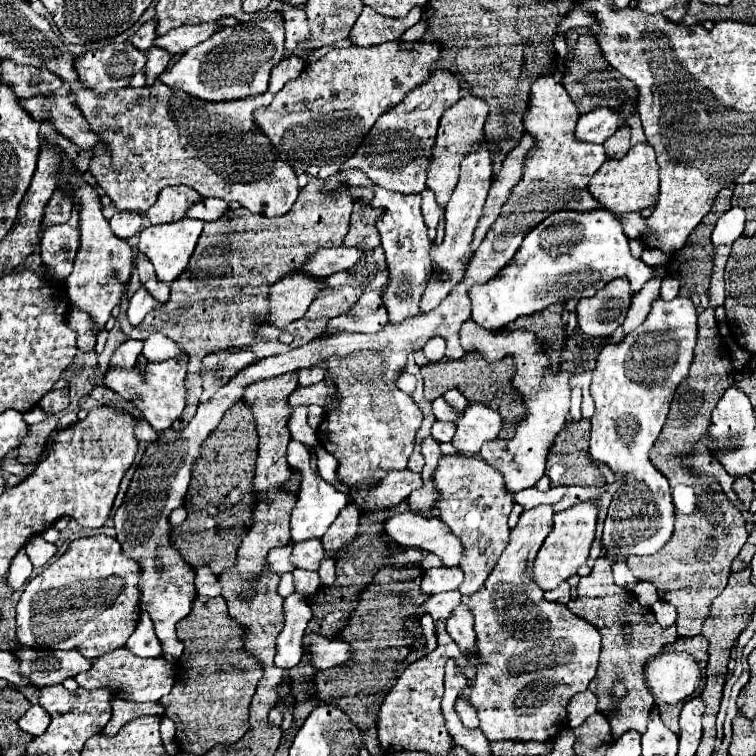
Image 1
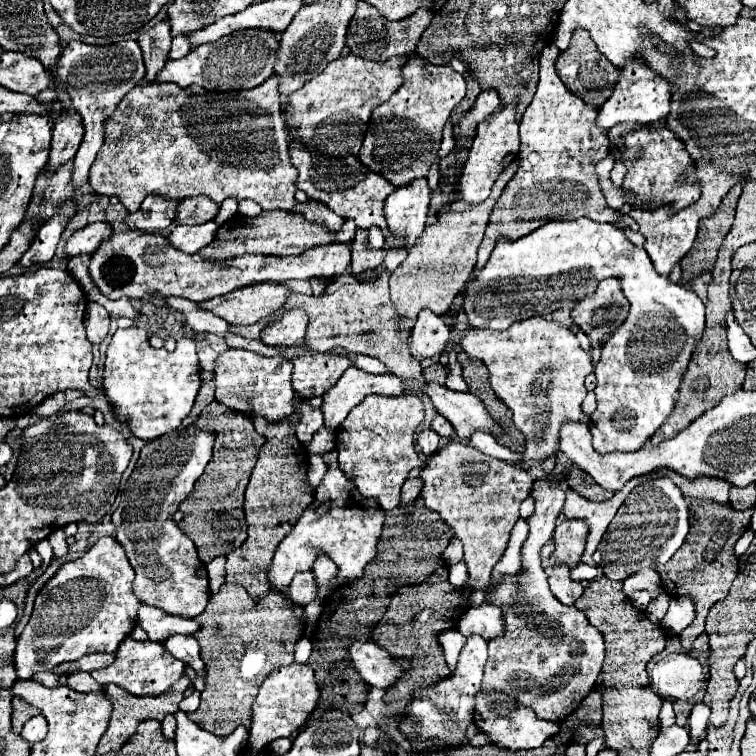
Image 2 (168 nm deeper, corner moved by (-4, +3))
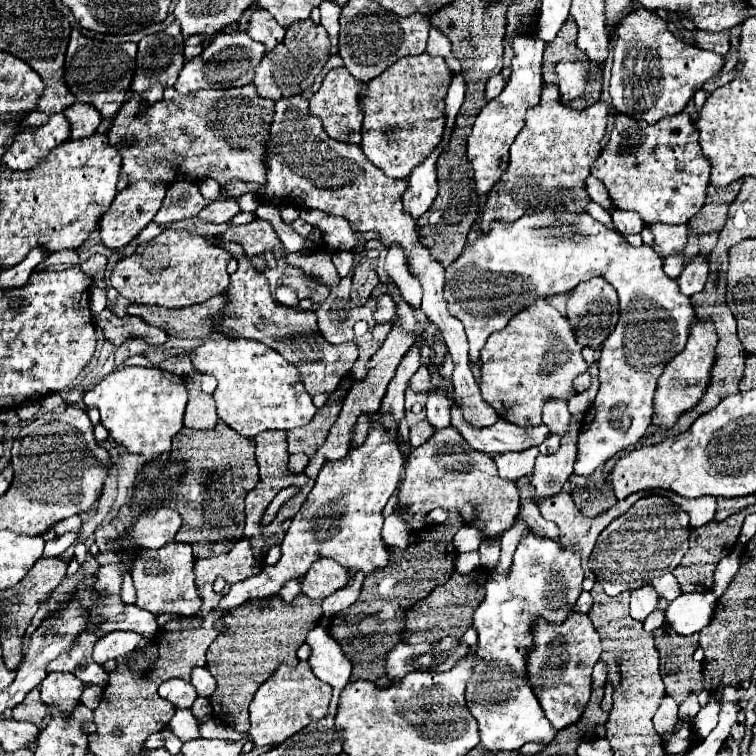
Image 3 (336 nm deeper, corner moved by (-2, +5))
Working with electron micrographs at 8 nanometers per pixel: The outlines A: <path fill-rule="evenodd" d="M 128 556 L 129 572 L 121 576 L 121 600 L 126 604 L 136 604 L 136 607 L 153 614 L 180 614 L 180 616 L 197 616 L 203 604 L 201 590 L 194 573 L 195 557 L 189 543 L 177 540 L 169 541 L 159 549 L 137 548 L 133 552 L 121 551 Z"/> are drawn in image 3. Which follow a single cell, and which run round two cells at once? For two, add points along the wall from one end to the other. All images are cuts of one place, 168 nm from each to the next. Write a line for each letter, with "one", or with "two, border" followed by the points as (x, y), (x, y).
A: two, border (129, 572), (135, 592), (135, 603)

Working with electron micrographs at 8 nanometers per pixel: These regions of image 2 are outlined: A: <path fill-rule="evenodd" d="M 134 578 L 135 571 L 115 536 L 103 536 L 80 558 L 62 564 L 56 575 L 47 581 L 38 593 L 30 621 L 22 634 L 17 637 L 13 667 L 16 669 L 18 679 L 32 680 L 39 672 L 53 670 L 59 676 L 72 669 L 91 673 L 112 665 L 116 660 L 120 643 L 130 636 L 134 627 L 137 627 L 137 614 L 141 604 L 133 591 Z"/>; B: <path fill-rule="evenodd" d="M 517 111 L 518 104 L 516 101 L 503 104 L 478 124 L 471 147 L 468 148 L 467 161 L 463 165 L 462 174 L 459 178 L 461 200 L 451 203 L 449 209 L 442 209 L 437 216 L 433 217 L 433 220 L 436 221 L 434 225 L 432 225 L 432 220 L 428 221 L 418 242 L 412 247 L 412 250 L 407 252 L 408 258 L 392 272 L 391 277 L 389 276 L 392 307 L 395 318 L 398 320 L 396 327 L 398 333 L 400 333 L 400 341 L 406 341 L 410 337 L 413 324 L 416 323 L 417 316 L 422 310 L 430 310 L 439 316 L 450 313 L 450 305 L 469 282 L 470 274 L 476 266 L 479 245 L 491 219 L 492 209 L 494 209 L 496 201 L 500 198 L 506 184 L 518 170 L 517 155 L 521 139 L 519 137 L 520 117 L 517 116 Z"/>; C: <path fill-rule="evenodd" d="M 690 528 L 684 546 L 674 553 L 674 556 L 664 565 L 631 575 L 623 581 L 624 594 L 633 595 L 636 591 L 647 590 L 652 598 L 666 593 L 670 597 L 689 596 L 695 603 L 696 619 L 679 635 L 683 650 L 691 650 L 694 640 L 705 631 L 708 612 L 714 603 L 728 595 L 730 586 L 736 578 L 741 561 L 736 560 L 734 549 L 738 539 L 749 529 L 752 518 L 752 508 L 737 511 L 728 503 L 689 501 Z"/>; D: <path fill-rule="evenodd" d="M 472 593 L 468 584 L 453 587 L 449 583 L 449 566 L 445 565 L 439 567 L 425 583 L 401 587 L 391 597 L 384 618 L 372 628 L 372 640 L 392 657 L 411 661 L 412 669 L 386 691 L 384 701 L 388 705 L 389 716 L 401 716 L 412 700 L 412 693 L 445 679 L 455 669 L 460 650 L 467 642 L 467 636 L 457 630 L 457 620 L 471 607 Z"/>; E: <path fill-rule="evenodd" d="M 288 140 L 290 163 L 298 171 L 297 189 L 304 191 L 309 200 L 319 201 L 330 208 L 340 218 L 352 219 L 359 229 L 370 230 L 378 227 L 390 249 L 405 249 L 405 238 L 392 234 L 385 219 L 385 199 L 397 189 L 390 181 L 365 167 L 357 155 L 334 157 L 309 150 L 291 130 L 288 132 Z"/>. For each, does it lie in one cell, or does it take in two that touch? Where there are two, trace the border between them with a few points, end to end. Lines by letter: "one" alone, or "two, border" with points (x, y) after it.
A: two, border (116, 652), (84, 654), (78, 660), (61, 662), (55, 669)
B: two, border (516, 160), (495, 179), (486, 198), (477, 203), (460, 201)
C: two, border (654, 567), (660, 580), (665, 592)
D: two, border (456, 630), (444, 630), (437, 637), (443, 650), (445, 662), (451, 670)
E: one

